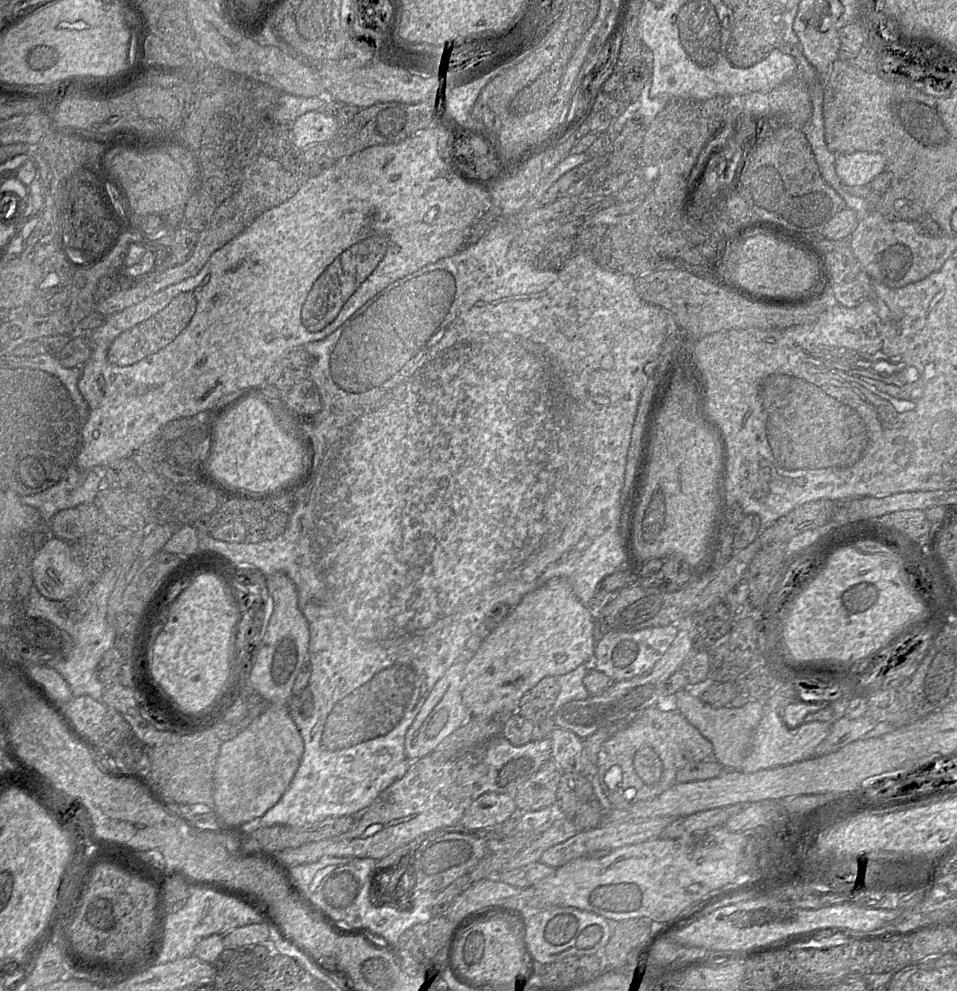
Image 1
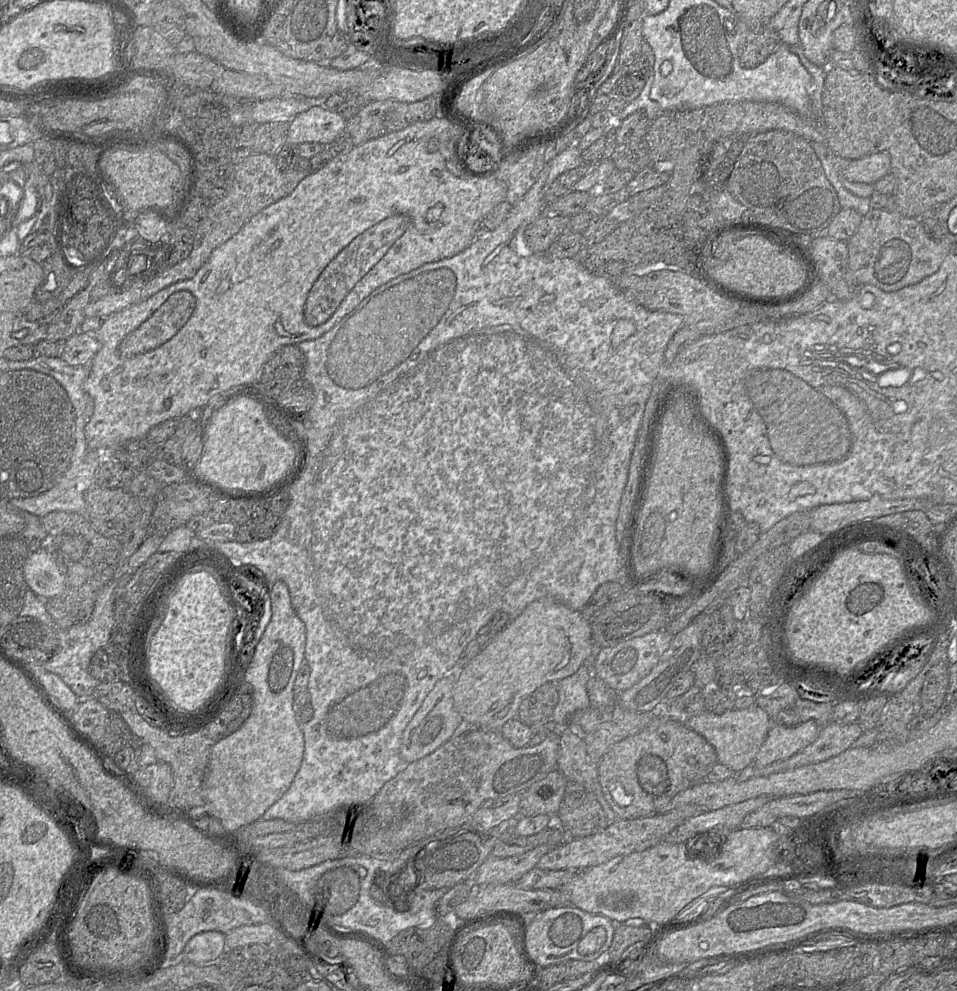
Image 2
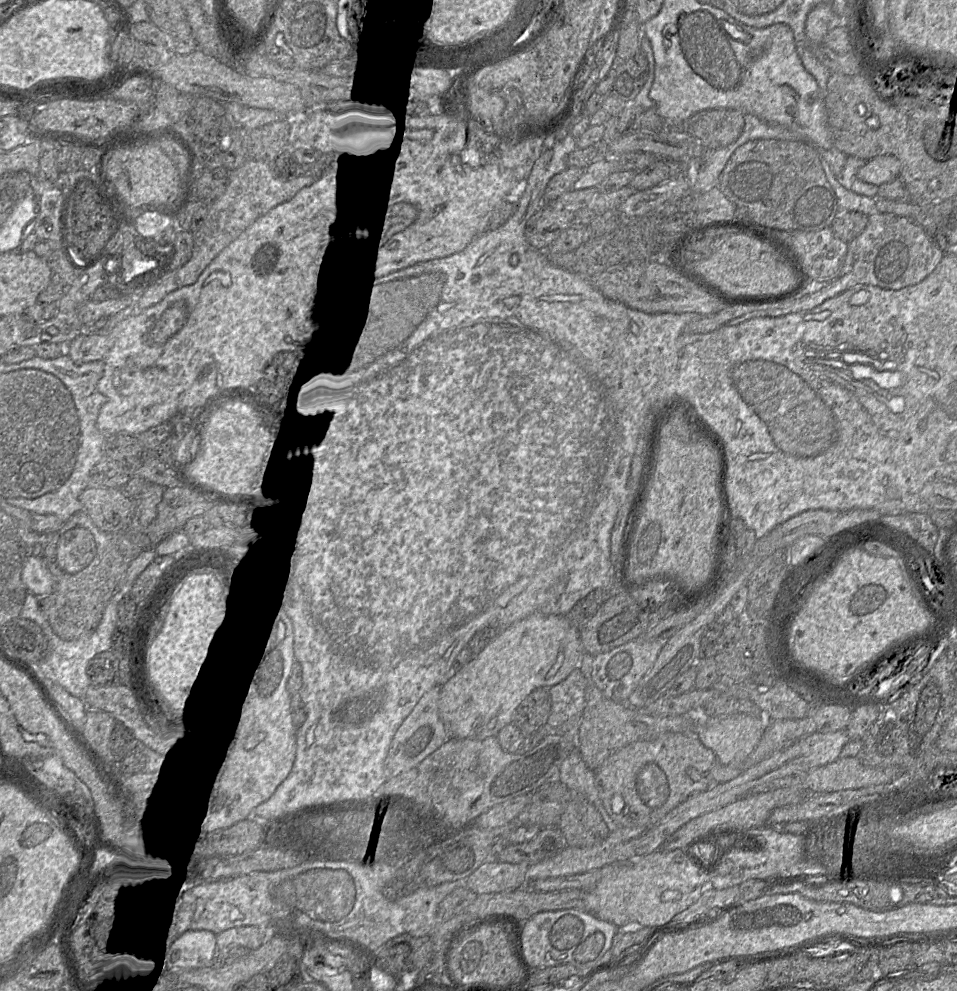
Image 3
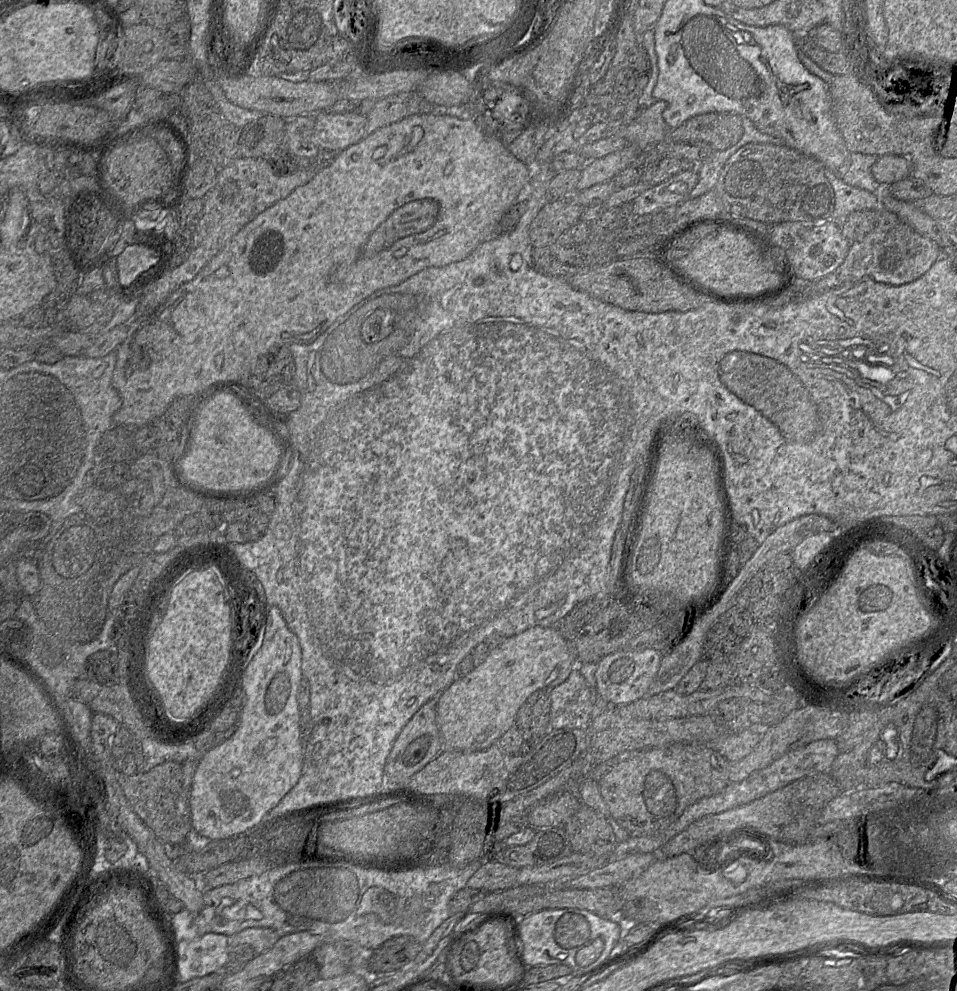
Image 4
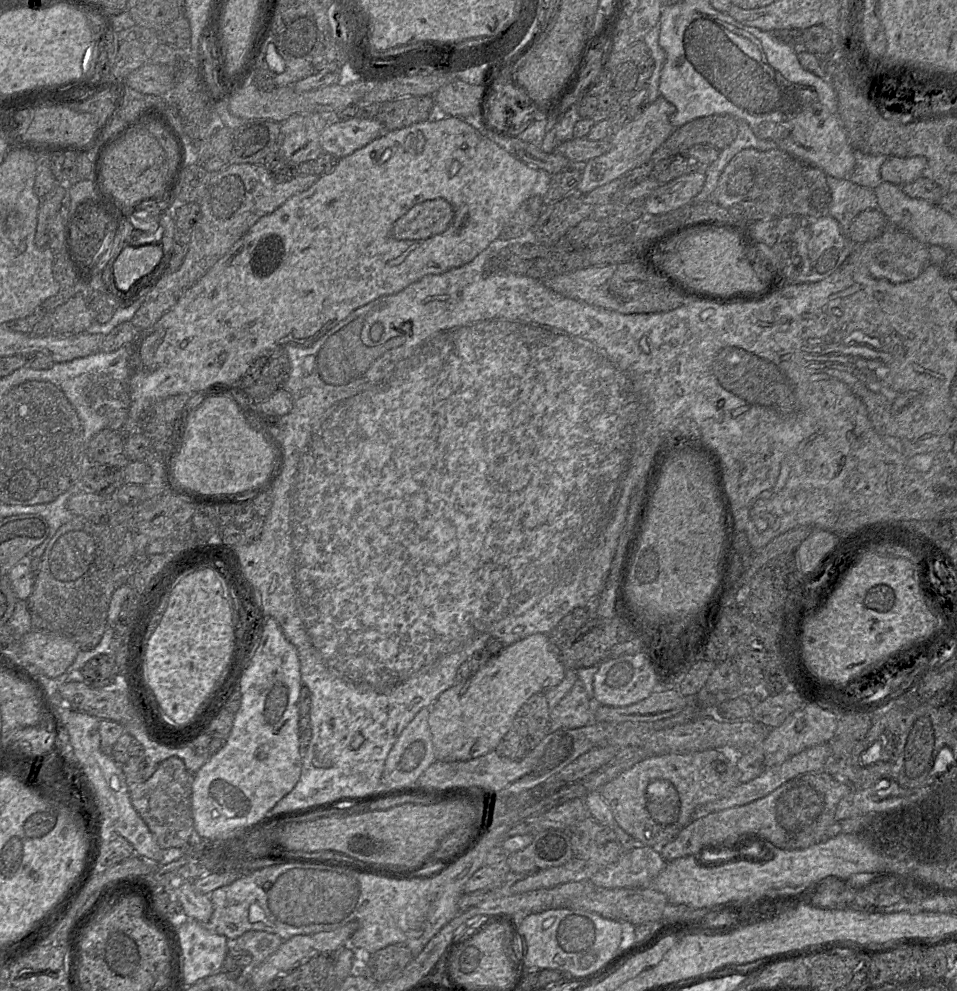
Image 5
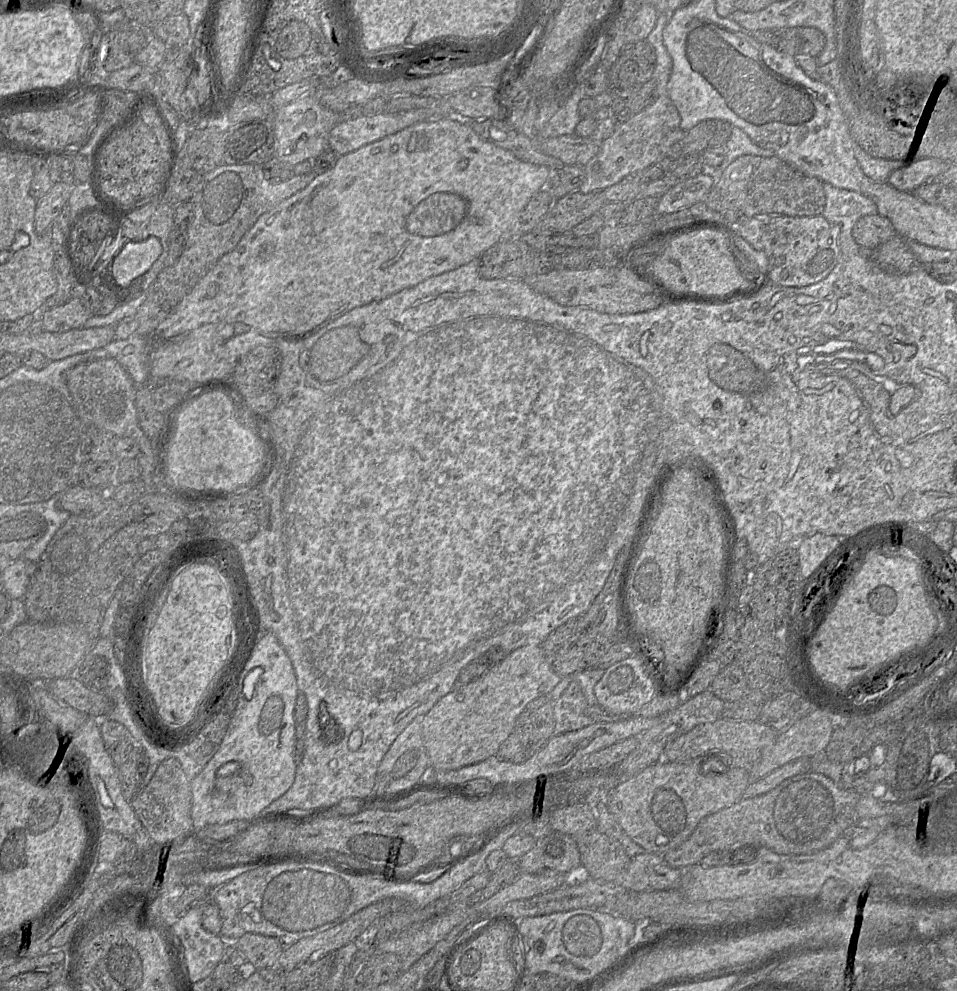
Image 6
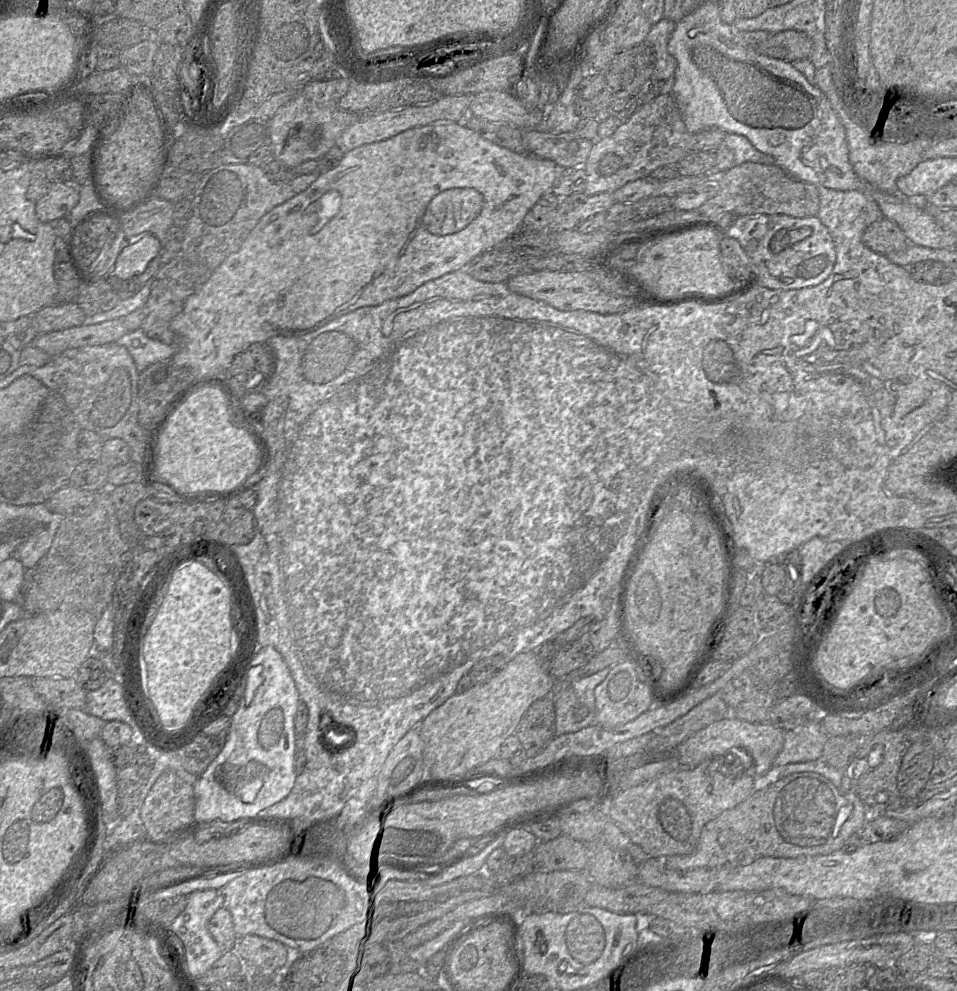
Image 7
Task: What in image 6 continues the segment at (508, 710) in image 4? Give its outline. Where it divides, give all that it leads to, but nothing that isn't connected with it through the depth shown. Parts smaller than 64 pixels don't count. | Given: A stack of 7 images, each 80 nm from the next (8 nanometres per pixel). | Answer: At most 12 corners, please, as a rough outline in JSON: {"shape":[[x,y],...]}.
{"shape":[[517,648],[424,715],[434,770],[497,755],[526,705],[561,681]]}

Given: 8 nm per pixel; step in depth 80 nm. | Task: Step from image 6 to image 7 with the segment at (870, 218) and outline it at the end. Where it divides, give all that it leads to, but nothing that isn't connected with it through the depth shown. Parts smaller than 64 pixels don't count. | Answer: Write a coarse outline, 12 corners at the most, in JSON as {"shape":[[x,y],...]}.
{"shape":[[887,218],[870,224],[862,241],[882,255],[912,244]]}

